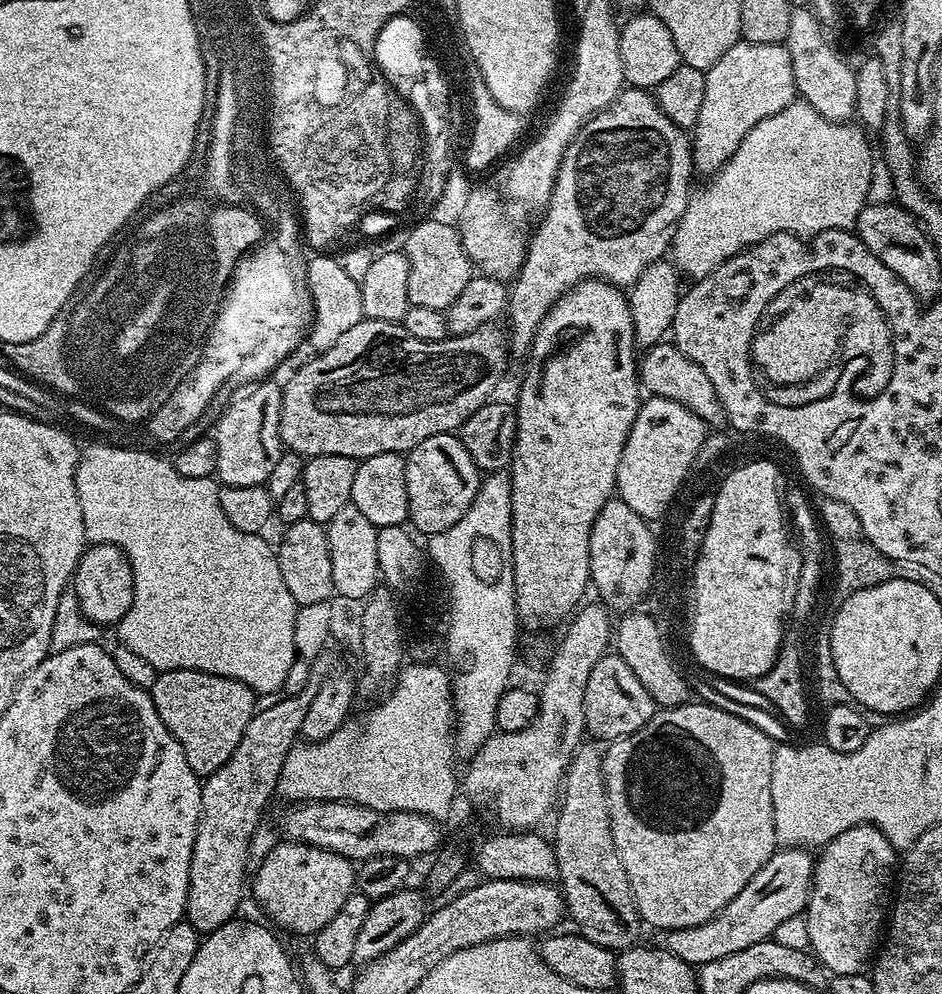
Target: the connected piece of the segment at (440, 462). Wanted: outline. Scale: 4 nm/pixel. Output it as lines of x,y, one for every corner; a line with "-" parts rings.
451,432
434,434
426,442
418,442
406,453
406,494
408,520
424,538
450,530
470,510
480,489
482,473
474,458
462,446
459,435

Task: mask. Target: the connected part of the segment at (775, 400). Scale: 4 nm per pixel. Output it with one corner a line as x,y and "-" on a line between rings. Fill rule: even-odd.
822,266
816,270
804,270
792,280
784,290
774,294
762,310
758,310
756,324
752,326
750,340
746,342
746,360
748,374
760,392
764,406
784,408
784,410
804,410
810,408
810,402
826,394
838,376
852,374
858,380
856,388
862,394
878,392
890,376
890,344
888,336
894,332
890,316
882,316
886,308
880,308
876,296
868,296
868,282
856,274
852,268
840,266
-
866,306
866,330
862,328
864,320
858,316
858,310

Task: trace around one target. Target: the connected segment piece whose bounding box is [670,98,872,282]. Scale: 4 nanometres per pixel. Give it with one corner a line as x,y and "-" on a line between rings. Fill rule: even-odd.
799,98
793,100
790,106
786,106
786,110
778,110
778,114
770,114
770,118
762,118
762,122
758,122
758,126
754,126
754,130
750,130
750,134
746,134
746,138
742,138
742,146
738,146
738,150
734,150
732,157
705,183
709,184
705,188
697,187
694,195
689,199
680,224
676,227
676,233
672,235
670,260
675,265
676,271
681,277
689,276
689,281
695,282
706,278
718,266
722,266
722,262
734,258
742,250
746,250
779,232
788,232
792,236
807,238
817,236
819,232
826,230
855,229
860,211
863,210
865,204
869,203
868,191
872,188
872,148
868,145
868,137
870,137
869,133
859,123
837,122
822,118
822,114
818,114
818,110
814,110
814,106
810,106

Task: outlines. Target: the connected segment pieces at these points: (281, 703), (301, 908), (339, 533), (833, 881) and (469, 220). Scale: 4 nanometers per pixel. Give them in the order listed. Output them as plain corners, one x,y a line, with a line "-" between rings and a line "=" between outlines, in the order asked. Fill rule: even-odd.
310,682
298,694
294,694
293,696
287,694
281,695
279,698
276,698
281,698
281,700
274,701
269,708
261,707
259,711
250,718
250,722
244,731
242,742
238,742
234,754
230,754
230,758
225,762
225,764
220,767
217,772
212,772
208,775
208,777
203,781
200,789
200,821
198,822
198,830
196,831
196,837
194,838
194,854
190,858
190,886
188,887
188,907
186,909
187,923
194,926
194,930
197,934
207,934
214,930
218,930
218,926
222,926
227,920
233,919
233,917
239,913
236,911
240,908
240,899
243,898
244,892
246,896
246,876
244,880
244,871
248,868
248,851
251,850
252,844
254,845
254,841
256,840
256,829
261,827
262,820
260,820
260,815
263,814
264,807
268,804
268,799
270,799
271,796
274,796
274,793
276,792
278,778
282,774
282,766
286,762
290,750
297,743
298,733
302,726
302,718
306,718
306,710
310,710
310,702
314,702
314,698
318,694
319,689
319,683
=
290,839
283,843
276,842
268,848
256,877
253,880
251,877
250,892
256,895
257,902
277,929
285,928
288,932
301,932
311,937
322,930
322,926
342,910
342,902
350,898
356,886
357,865
342,854
325,848
=
352,503
342,506
342,510
338,510
334,518
330,518
326,527
335,595
345,596
346,599
357,600
357,602
367,600
381,579
378,564
377,528
370,522
370,518
365,518
362,510
358,510
358,506
=
859,824
838,834
815,857
812,896
806,909
808,942
816,959
832,976
869,971
886,924
884,895
891,884
893,887
897,868
897,849
872,824
=
473,189
460,209
456,225
463,249
481,275
505,282
519,275
527,252
527,235
500,214
498,200
490,191

